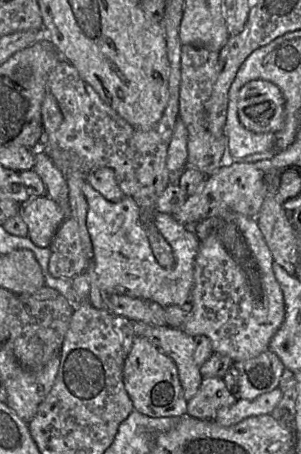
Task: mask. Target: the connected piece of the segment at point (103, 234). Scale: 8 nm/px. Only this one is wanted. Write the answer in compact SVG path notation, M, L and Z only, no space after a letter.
M87 181L81 191L87 202L85 225L93 248L92 268L100 290L106 296L119 294L151 300L164 308L191 302L194 265L200 245L192 226L179 223L167 213L151 215L152 222L171 246L175 258L174 266L164 269L153 255L147 230L142 224L142 211L132 197L124 196L118 202L108 201Z

